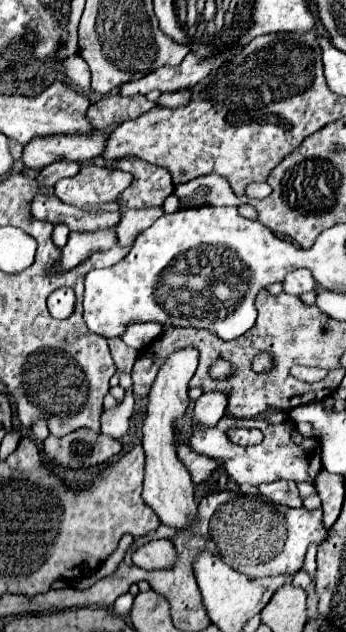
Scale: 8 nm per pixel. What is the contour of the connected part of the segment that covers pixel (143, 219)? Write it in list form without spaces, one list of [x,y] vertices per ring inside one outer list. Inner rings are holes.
[[[117,201],[102,204],[101,210],[119,211],[122,213],[122,220],[118,224],[118,242],[120,242],[120,246],[130,246],[132,242],[126,242],[126,240],[132,240],[130,234],[134,234],[134,238],[136,238],[140,232],[150,228],[164,214],[162,206],[142,208],[142,210],[126,210],[126,208],[120,208]],[[126,234],[128,234],[128,238],[126,238]]]

